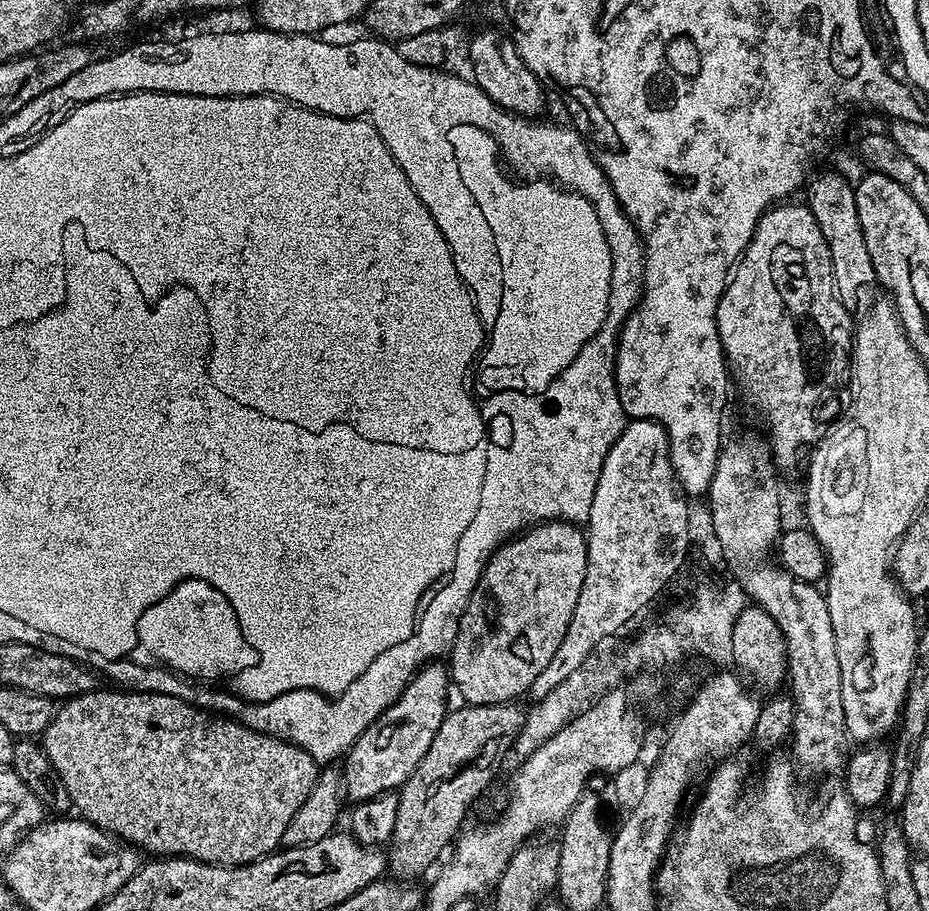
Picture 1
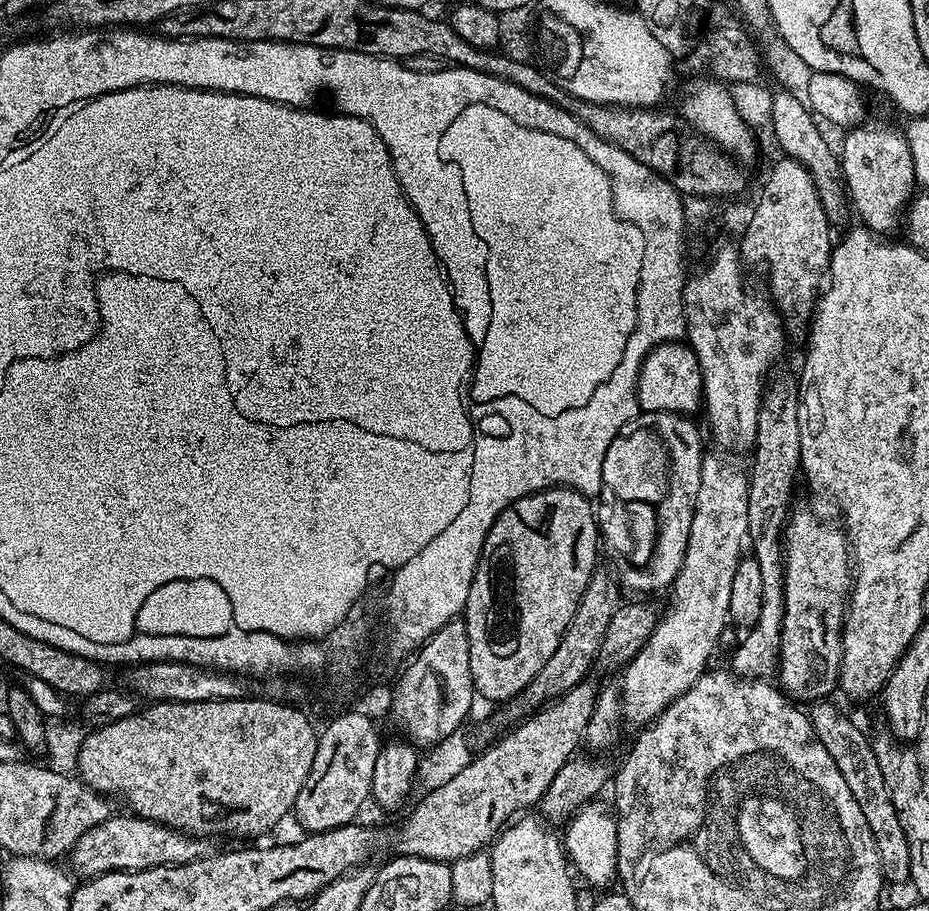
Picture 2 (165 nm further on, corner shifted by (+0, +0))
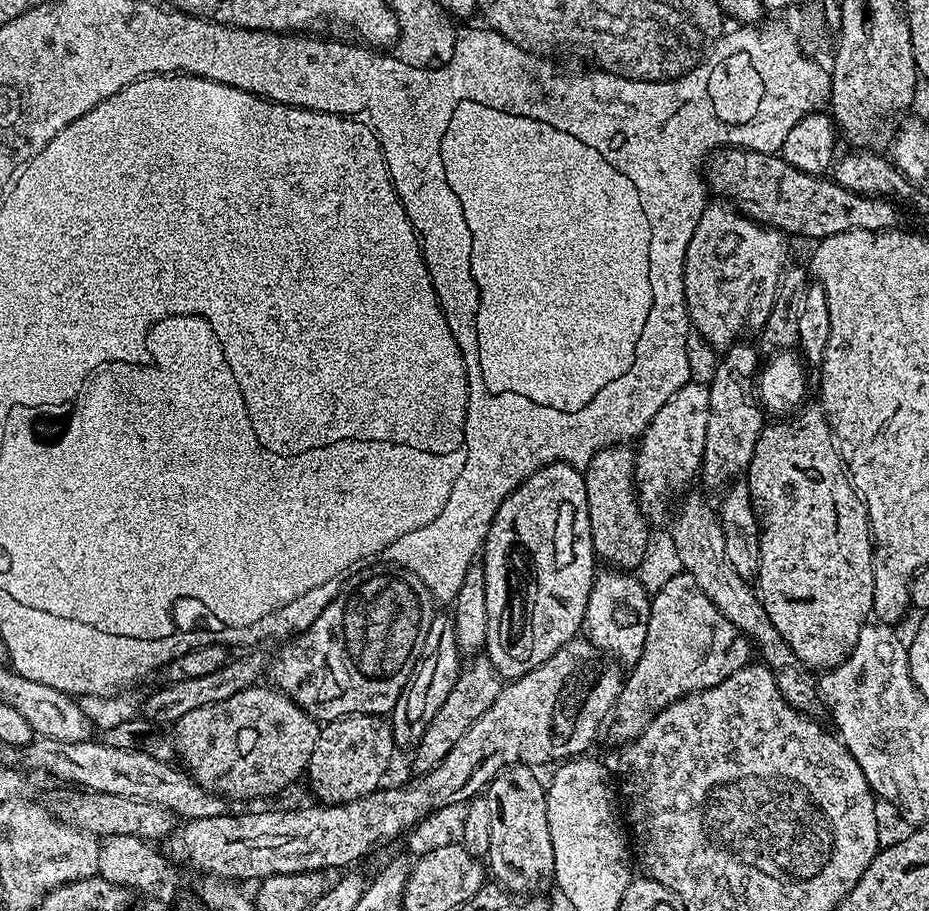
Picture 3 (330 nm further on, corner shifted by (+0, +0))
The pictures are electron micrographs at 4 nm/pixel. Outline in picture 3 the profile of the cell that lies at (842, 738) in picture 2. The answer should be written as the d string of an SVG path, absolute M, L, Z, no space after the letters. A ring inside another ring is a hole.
M690 494L673 514L668 531L680 557L683 571L690 573L699 585L704 585L702 594L706 594L706 598L710 598L710 602L714 602L721 614L751 643L755 655L774 674L774 682L782 698L786 698L786 702L795 712L803 712L809 718L819 717L822 701L813 673L805 668L794 650L790 650L782 634L778 634L753 585L743 580L738 570L734 570L734 565L726 554L726 538L722 534L717 509L713 505L711 508L700 495Z

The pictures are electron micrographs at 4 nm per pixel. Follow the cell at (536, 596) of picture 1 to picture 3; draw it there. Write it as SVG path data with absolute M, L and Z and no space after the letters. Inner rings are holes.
M547 464L544 468L539 468L534 474L530 474L530 478L526 478L524 484L519 484L508 495L506 502L502 502L502 506L498 506L498 514L494 514L494 522L490 526L487 538L484 539L482 563L484 566L484 585L486 586L486 622L488 623L486 642L484 643L486 655L500 677L505 681L517 680L519 676L530 674L530 670L542 666L542 662L546 662L559 648L577 639L580 623L586 614L586 602L590 598L592 582L598 571L598 557L592 545L592 535L590 534L590 514L586 506L586 482L583 471L575 468L572 464Z

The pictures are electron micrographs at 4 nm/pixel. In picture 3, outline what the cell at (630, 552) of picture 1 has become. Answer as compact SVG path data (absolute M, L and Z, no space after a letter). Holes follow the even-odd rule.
M690 382L678 390L652 416L642 436L644 452L664 452L664 456L656 456L660 464L664 464L664 472L660 476L680 476L680 480L691 481L700 471L704 459L704 443L706 442L706 422L708 415L704 413L704 396L708 393L708 384Z

